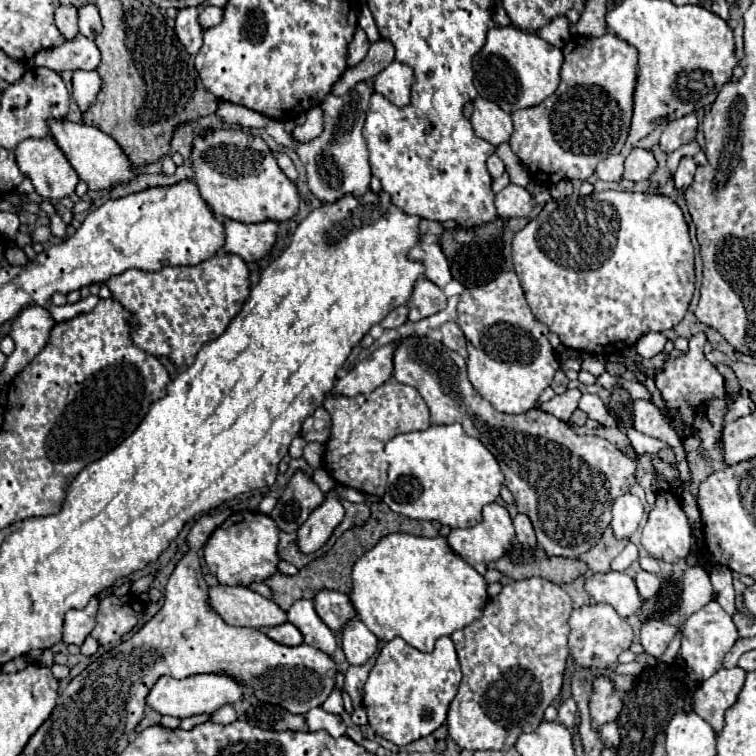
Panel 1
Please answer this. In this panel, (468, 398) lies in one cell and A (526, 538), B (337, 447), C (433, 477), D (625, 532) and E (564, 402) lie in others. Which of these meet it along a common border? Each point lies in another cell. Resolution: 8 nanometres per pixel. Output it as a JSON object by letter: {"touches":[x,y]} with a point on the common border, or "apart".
{"A":{"touches":[529,519]},"B":{"touches":[419,395]},"C":{"touches":[479,441]},"D":{"touches":[612,505]},"E":{"touches":[553,415]}}

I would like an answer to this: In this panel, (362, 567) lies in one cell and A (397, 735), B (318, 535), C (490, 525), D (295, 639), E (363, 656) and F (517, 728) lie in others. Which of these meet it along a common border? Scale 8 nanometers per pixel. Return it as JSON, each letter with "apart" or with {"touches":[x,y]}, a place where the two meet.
{"A":{"touches":[415,647]},"B":"apart","C":{"touches":[463,558]},"D":"apart","E":{"touches":[368,627]},"F":{"touches":[473,620]}}

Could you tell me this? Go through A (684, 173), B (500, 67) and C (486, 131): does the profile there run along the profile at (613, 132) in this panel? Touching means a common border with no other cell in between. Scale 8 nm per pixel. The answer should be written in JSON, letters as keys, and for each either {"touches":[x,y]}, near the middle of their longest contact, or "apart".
{"A":"apart","B":{"touches":[548,95]},"C":{"touches":[512,127]}}

